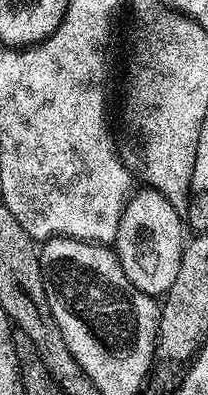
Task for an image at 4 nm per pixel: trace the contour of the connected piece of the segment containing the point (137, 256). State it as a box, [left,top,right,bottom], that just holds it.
[114,191,186,298]

